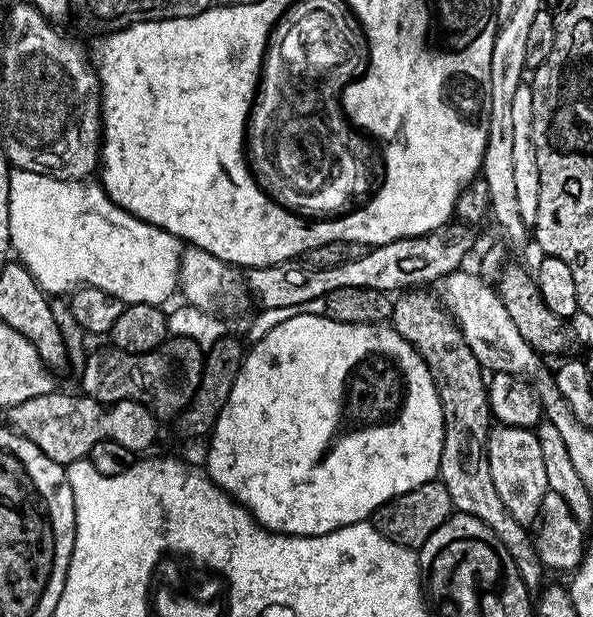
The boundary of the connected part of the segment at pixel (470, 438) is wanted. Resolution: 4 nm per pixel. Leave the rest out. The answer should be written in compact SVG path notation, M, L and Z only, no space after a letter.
M426 291L399 292L389 324L400 335L404 335L404 339L408 339L408 343L412 343L414 350L424 358L438 388L444 415L444 441L440 451L438 477L442 485L448 487L448 495L452 495L455 510L480 519L480 523L484 523L494 532L496 539L504 543L526 588L531 591L541 590L544 585L544 568L534 550L531 534L526 534L527 526L516 520L508 507L504 507L500 495L496 495L496 485L492 483L491 472L488 471L486 438L492 428L492 418L486 398L488 381L482 364L476 355L472 355L454 318L443 308L439 298L434 295L429 297L422 292Z

